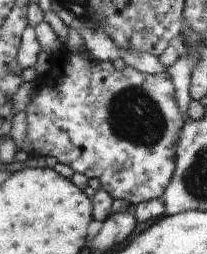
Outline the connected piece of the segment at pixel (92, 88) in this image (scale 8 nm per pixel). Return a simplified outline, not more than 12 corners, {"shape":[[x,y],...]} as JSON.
{"shape":[[60,47],[19,157],[132,208],[162,197],[186,125],[167,73]]}

